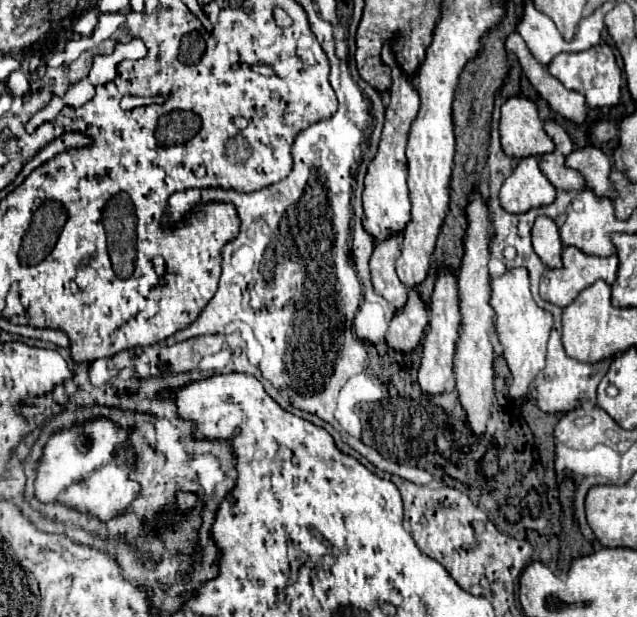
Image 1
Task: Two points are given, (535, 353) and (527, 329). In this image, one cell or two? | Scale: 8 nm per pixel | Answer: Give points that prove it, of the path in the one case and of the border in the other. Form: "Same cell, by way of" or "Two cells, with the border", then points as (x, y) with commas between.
Same cell, by way of (525, 340)

